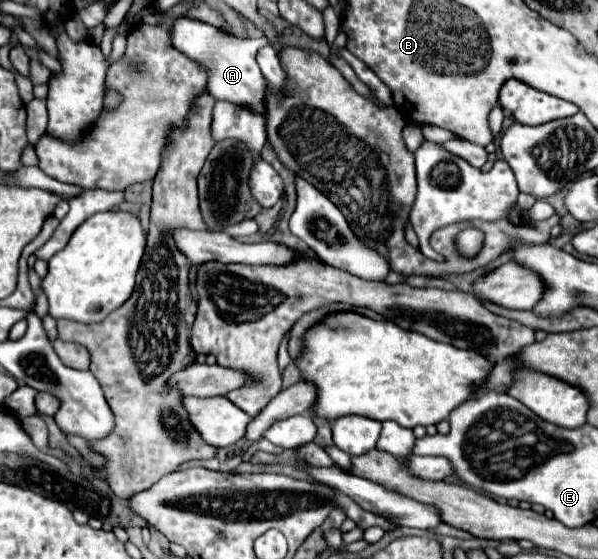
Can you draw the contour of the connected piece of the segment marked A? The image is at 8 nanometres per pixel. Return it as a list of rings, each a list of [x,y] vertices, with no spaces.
[[[179,18],[173,28],[173,46],[187,54],[189,58],[197,60],[209,70],[209,94],[215,100],[225,100],[235,106],[243,106],[255,114],[265,116],[265,78],[255,62],[255,54],[261,46],[267,44],[267,38],[245,40],[239,36],[231,36],[225,32],[217,32],[213,26]]]

